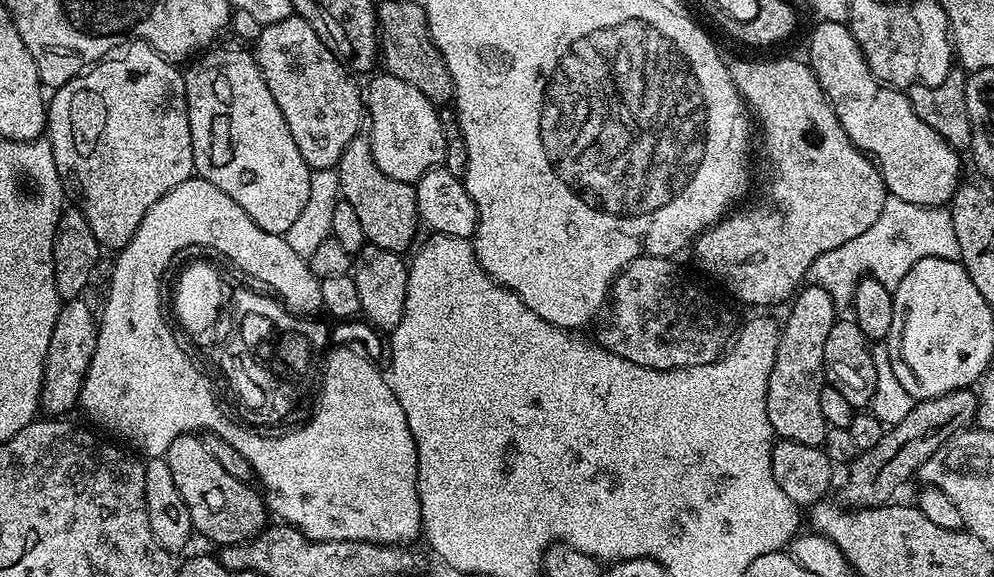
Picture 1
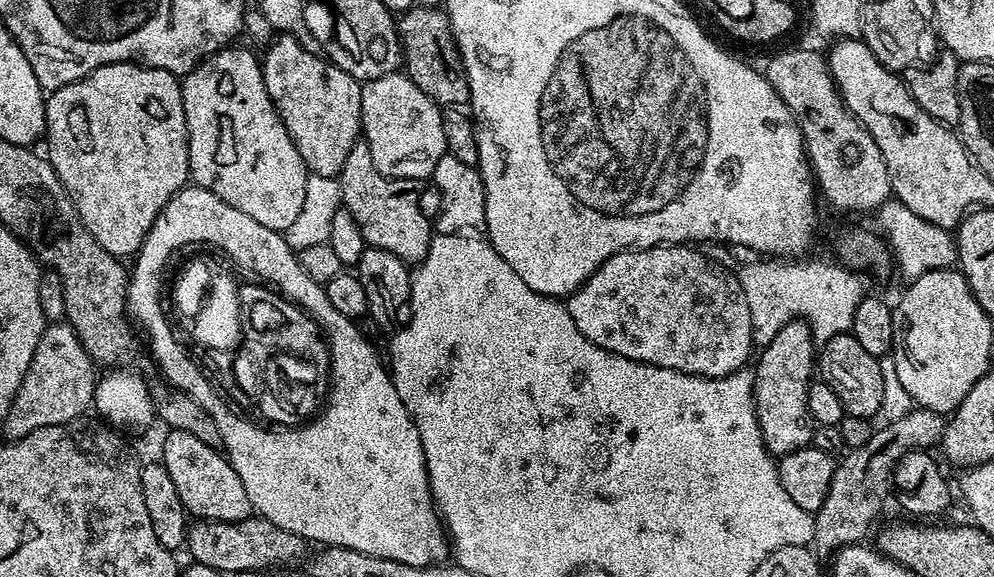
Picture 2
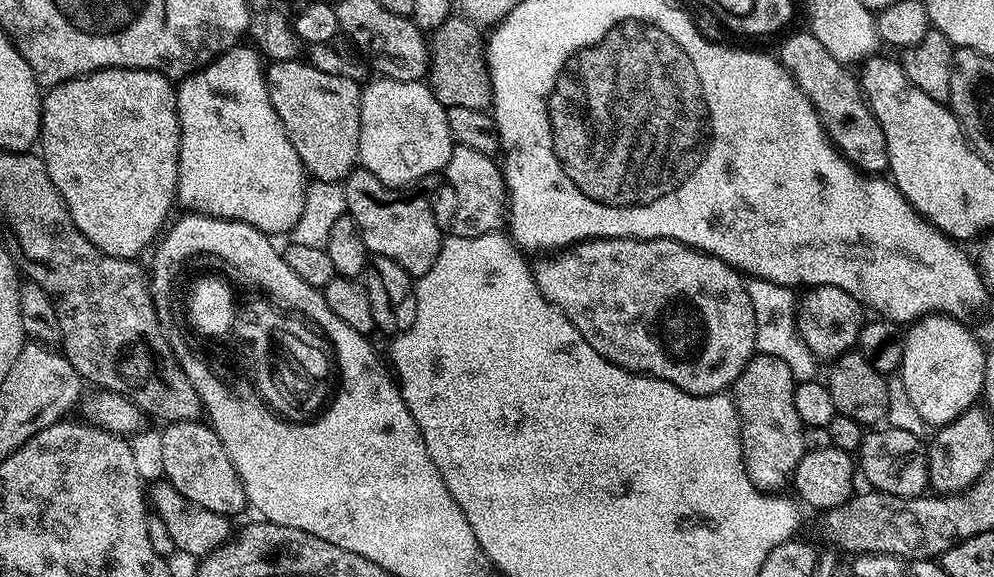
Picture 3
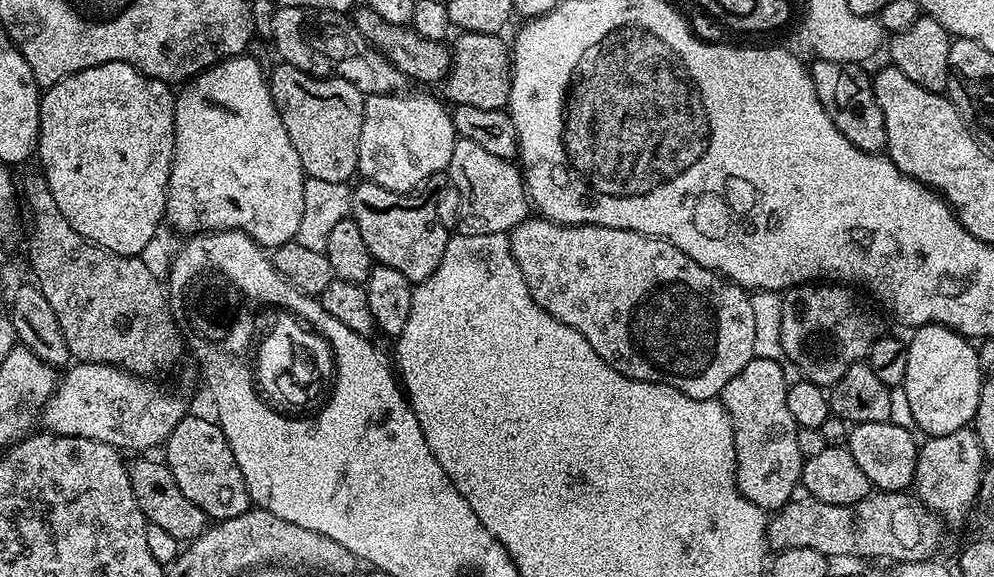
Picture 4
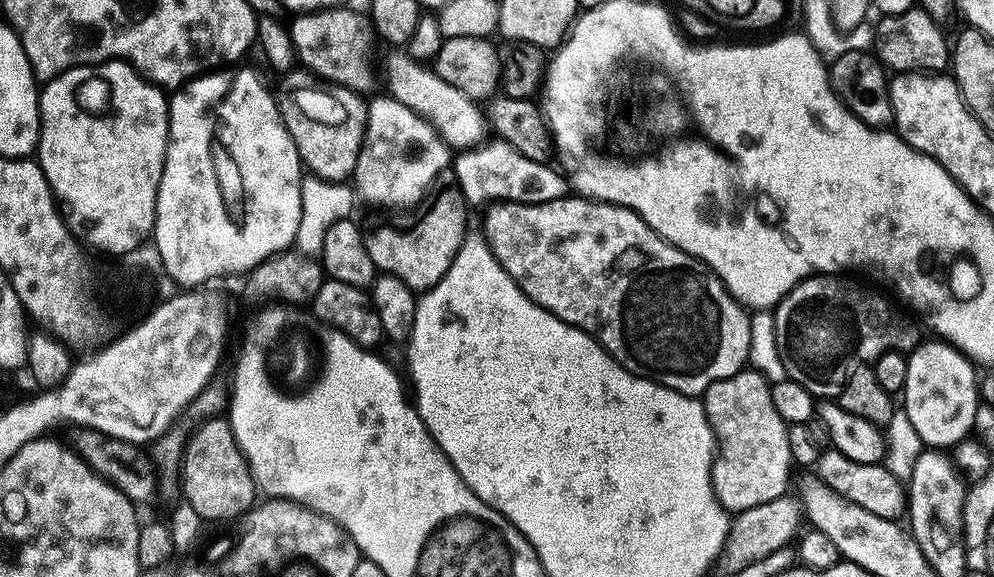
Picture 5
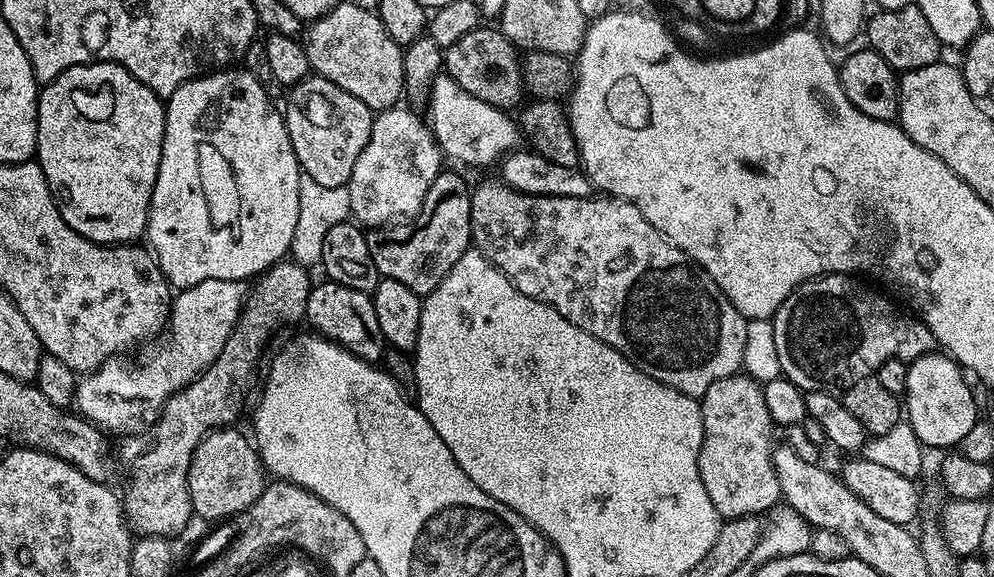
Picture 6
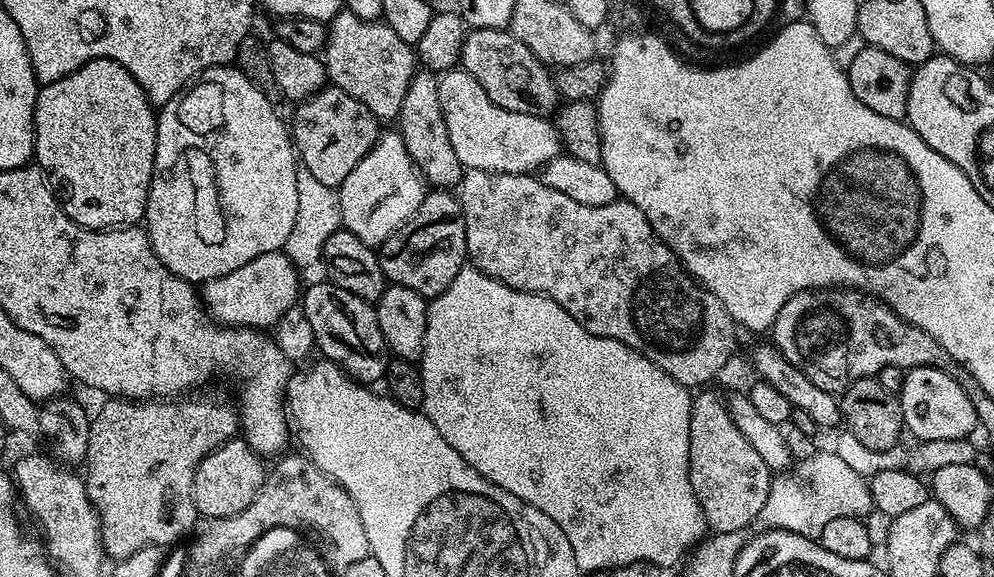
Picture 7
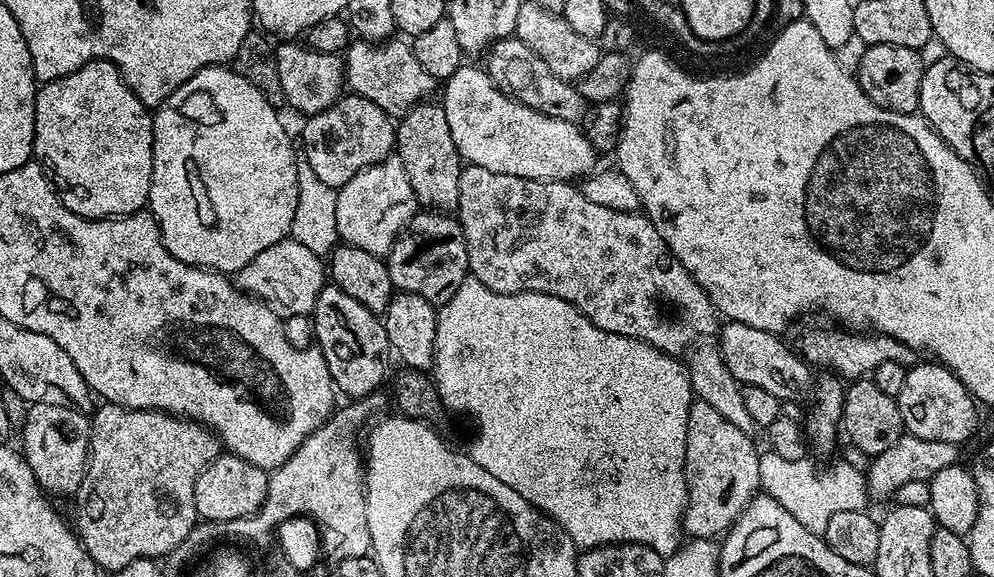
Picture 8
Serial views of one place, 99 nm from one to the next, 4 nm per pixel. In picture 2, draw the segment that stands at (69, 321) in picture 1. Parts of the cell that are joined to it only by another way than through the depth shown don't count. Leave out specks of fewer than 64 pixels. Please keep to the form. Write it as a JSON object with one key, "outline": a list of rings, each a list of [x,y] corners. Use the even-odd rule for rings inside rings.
{"outline":[[[59,320],[45,325],[42,338],[38,340],[38,347],[34,350],[34,357],[31,358],[30,366],[23,376],[23,385],[19,388],[15,400],[11,404],[7,418],[2,428],[5,428],[7,439],[20,440],[26,434],[45,426],[64,425],[68,421],[77,420],[85,415],[87,408],[90,408],[95,401],[96,381],[98,379],[95,361],[86,354],[76,331],[71,324]]]}

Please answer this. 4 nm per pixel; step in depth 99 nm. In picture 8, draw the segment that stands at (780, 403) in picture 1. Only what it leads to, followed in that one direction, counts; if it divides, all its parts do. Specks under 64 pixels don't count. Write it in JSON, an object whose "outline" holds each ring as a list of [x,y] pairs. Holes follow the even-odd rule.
{"outline":[[[693,399],[688,415],[688,437],[684,455],[684,479],[688,481],[688,497],[684,505],[682,528],[698,540],[720,538],[746,510],[752,497],[761,491],[760,457],[752,445],[753,437],[738,430],[734,422],[726,422],[714,406]]]}

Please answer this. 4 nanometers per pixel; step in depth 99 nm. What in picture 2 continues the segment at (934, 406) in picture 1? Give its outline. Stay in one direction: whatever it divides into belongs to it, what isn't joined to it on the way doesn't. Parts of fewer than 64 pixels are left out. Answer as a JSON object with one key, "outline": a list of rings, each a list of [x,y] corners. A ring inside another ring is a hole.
{"outline":[[[919,406],[913,410],[906,418],[887,421],[883,426],[877,427],[873,431],[870,442],[866,446],[845,451],[839,457],[834,478],[830,482],[830,490],[826,494],[826,502],[822,502],[820,509],[814,513],[814,534],[812,544],[817,557],[831,558],[836,555],[836,551],[845,548],[847,544],[859,544],[865,539],[864,535],[872,528],[872,519],[884,508],[884,503],[888,500],[888,491],[891,493],[894,488],[894,477],[896,475],[896,464],[906,455],[907,452],[917,450],[928,450],[939,445],[941,436],[944,435],[946,420],[939,412],[931,412]]]}

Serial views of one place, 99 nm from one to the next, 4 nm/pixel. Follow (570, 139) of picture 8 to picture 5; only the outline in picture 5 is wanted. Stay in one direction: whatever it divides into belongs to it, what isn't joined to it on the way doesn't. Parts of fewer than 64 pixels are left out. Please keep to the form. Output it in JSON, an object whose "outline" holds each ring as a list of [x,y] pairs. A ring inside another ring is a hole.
{"outline":[[[392,50],[384,60],[384,80],[388,83],[387,95],[402,102],[419,116],[423,116],[440,133],[440,137],[452,150],[471,148],[485,139],[486,118],[478,109],[477,101],[472,100],[462,90],[442,82],[438,74],[419,60],[413,60],[404,50]]]}

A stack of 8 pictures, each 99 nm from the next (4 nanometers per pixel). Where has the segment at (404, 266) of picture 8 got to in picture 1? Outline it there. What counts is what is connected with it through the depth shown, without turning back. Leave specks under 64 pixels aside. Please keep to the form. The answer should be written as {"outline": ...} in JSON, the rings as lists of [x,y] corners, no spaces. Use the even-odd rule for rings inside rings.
{"outline":[[[367,131],[359,132],[350,142],[350,146],[346,146],[338,171],[340,195],[358,213],[365,241],[374,246],[382,246],[382,250],[407,253],[407,248],[413,247],[412,239],[416,236],[420,218],[416,209],[416,190],[413,185],[398,182],[378,170],[372,153],[372,137]]]}

